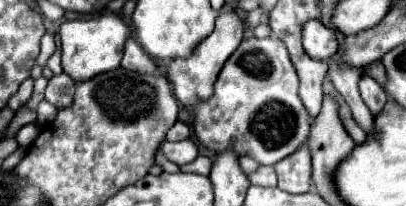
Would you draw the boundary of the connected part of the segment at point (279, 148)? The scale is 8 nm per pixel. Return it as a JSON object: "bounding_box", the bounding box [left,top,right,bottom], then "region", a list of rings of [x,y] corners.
{"bounding_box":[190,38,310,164],"region":[[[248,38],[226,60],[214,88],[214,96],[190,108],[198,140],[214,150],[232,148],[260,164],[276,164],[306,144],[310,114],[298,96],[298,76],[286,46],[276,38]]]}

